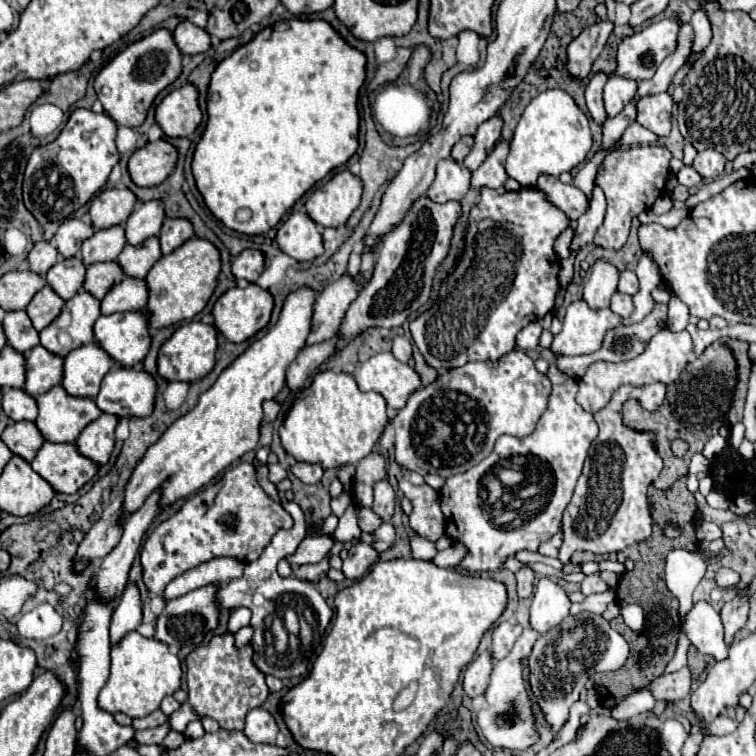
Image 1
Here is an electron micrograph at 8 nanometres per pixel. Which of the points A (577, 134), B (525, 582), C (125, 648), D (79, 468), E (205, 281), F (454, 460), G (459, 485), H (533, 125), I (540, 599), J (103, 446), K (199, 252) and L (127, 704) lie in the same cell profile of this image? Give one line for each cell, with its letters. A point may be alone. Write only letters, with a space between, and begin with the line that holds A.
A H
B
C L
D
E K
F
G
I
J

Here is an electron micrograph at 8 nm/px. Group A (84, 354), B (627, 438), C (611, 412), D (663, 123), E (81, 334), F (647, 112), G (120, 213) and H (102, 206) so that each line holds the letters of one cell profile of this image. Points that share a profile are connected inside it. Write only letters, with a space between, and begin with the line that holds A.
A
B C
D F
E
G H

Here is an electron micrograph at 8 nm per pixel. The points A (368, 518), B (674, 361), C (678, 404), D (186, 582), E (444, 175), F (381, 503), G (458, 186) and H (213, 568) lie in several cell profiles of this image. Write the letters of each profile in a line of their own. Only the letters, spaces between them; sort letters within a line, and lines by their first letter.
A
B
C
D H
E G
F

